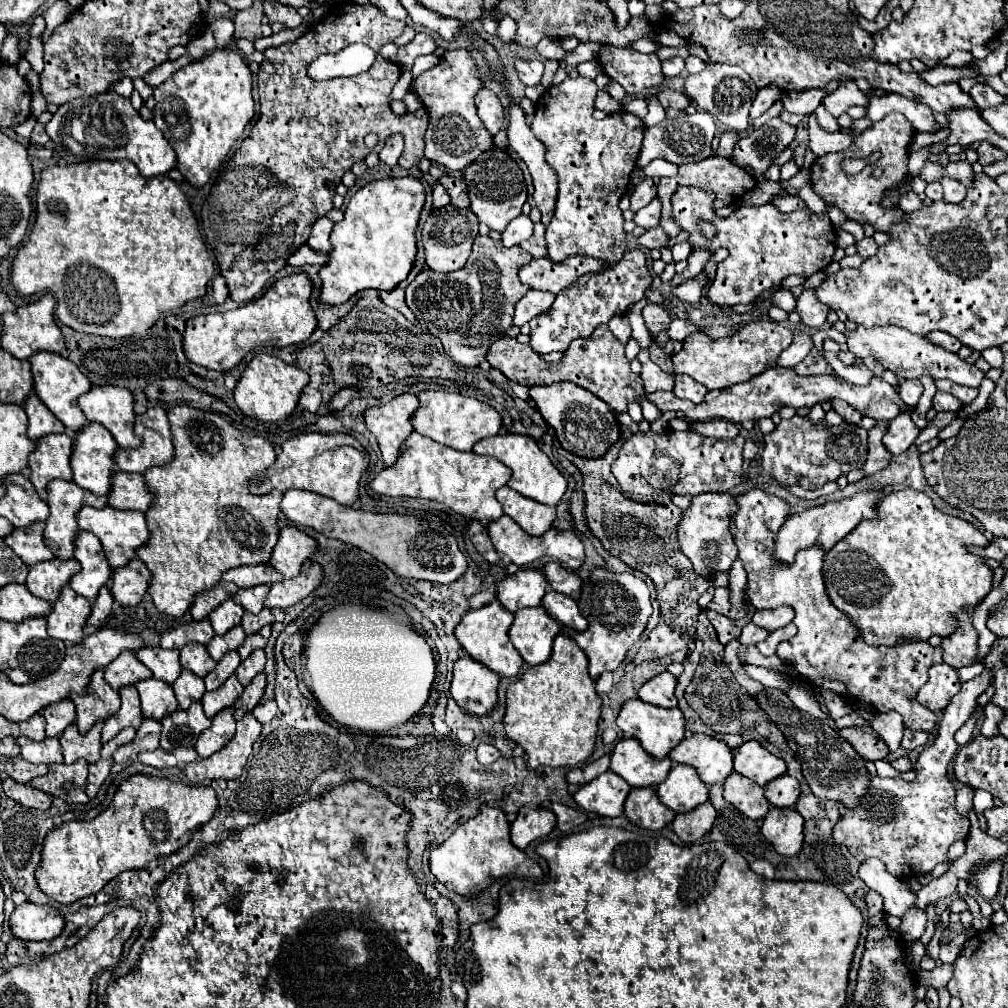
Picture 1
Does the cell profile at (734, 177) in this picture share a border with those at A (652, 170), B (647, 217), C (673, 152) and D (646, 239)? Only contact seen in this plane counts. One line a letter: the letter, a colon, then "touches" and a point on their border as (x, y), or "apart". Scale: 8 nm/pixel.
A: touches (671, 176)
B: touches (661, 209)
C: touches (699, 160)
D: touches (664, 231)

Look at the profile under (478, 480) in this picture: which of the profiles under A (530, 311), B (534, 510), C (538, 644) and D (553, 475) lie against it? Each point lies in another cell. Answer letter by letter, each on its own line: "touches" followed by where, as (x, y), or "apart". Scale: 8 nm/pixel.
A: apart
B: touches (498, 500)
C: apart
D: touches (498, 460)

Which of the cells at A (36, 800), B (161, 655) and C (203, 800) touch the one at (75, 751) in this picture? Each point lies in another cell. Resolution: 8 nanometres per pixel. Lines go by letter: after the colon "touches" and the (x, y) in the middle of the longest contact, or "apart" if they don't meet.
A: apart
B: apart
C: apart

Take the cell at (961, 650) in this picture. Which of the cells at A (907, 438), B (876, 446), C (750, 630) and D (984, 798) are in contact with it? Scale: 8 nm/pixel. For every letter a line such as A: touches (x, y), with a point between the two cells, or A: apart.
A: apart
B: apart
C: apart
D: apart

